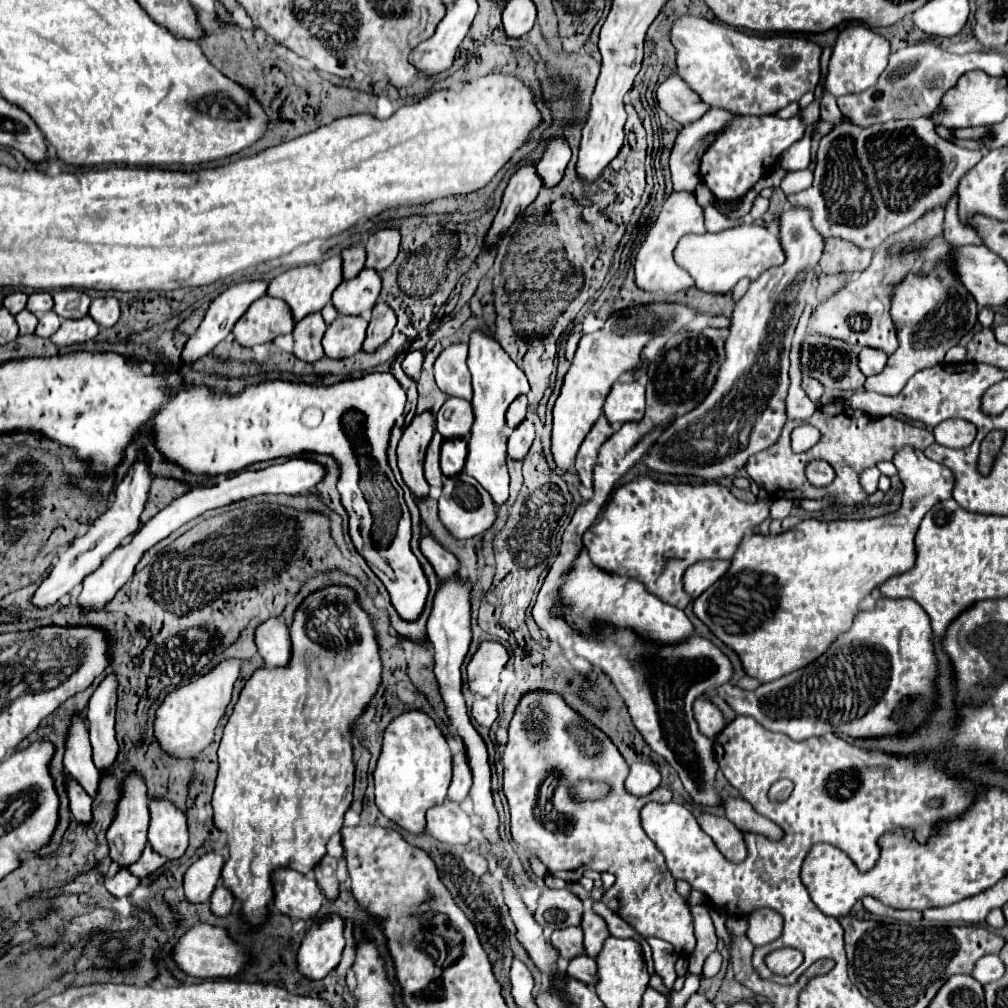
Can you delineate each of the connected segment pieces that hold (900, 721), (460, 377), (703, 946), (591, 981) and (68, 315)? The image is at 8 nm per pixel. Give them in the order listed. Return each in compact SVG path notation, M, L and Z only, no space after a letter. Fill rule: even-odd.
M879 599L873 611L861 611L853 627L843 633L825 655L811 665L789 673L777 681L763 683L755 691L743 691L737 685L723 683L715 689L717 697L727 701L737 715L751 715L763 727L789 735L795 741L819 737L825 733L847 735L853 739L879 737L907 737L909 731L921 727L935 703L935 681L939 675L939 661L933 649L933 629L929 615L913 599Z
M457 343L441 351L435 361L435 381L447 397L471 399L471 377L467 369L467 345Z
M691 905L689 909L693 913L693 925L695 925L695 937L697 937L697 947L689 957L689 973L701 975L707 955L713 953L717 947L717 935L705 905Z
M587 955L575 957L567 967L567 975L583 981L585 985L595 985L597 983L597 961Z
M61 289L53 293L55 307L53 311L63 319L81 319L89 313L91 297L79 289Z

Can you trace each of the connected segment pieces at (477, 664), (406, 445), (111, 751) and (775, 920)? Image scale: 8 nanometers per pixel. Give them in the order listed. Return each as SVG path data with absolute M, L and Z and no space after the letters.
M483 641L467 665L469 689L473 693L489 697L499 683L497 675L501 675L501 669L505 667L507 659L509 653L503 643Z
M423 411L413 417L409 427L403 431L403 437L397 447L399 469L413 497L425 497L429 493L429 485L423 475L423 459L431 437L433 437L433 413Z
M107 675L87 703L89 739L93 745L93 761L97 769L107 769L117 757L115 741L115 703L117 703L117 677Z
M761 907L753 911L753 915L749 917L747 937L755 947L761 947L781 937L781 929L783 929L783 917L769 907Z

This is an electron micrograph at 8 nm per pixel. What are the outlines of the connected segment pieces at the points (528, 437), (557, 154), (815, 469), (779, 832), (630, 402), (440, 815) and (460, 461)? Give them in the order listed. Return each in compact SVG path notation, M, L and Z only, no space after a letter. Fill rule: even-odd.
M525 419L517 429L513 429L513 433L509 437L509 457L513 461L523 461L531 449L533 439L535 439L533 421Z
M555 137L549 145L545 155L541 157L539 165L537 165L537 175L543 181L543 187L555 187L561 183L563 175L565 175L565 167L571 159L571 149L565 141L565 137Z
M811 461L811 463L807 465L807 479L809 479L813 485L817 485L817 487L829 485L829 483L833 481L833 477L835 477L835 471L833 471L833 467L831 467L829 463L825 463L825 461Z
M725 799L725 813L741 831L763 835L771 841L779 841L783 837L783 829L777 827L771 819L757 815L757 811L743 799Z
M615 383L607 401L605 401L605 417L609 423L627 423L639 421L645 413L645 387L635 383Z
M443 801L427 813L427 833L447 845L467 845L469 843L471 819L453 801Z
M447 439L441 447L441 469L447 477L463 471L467 457L467 443L463 439Z

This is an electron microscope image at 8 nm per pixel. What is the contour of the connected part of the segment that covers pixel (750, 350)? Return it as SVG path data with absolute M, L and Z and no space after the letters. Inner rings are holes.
M787 205L779 215L779 241L785 251L785 263L767 273L761 273L757 281L751 283L745 297L741 297L735 305L733 319L731 319L731 335L725 341L727 359L719 369L717 381L709 391L707 399L693 409L691 413L677 417L657 439L651 447L653 455L645 459L655 471L667 473L685 473L685 475L699 475L703 479L719 479L735 475L753 453L759 453L777 441L783 425L785 425L785 397L789 389L789 349L791 337L797 327L797 321L805 309L805 293L813 279L815 269L819 269L819 259L823 255L823 237L813 229L809 209L795 209Z

